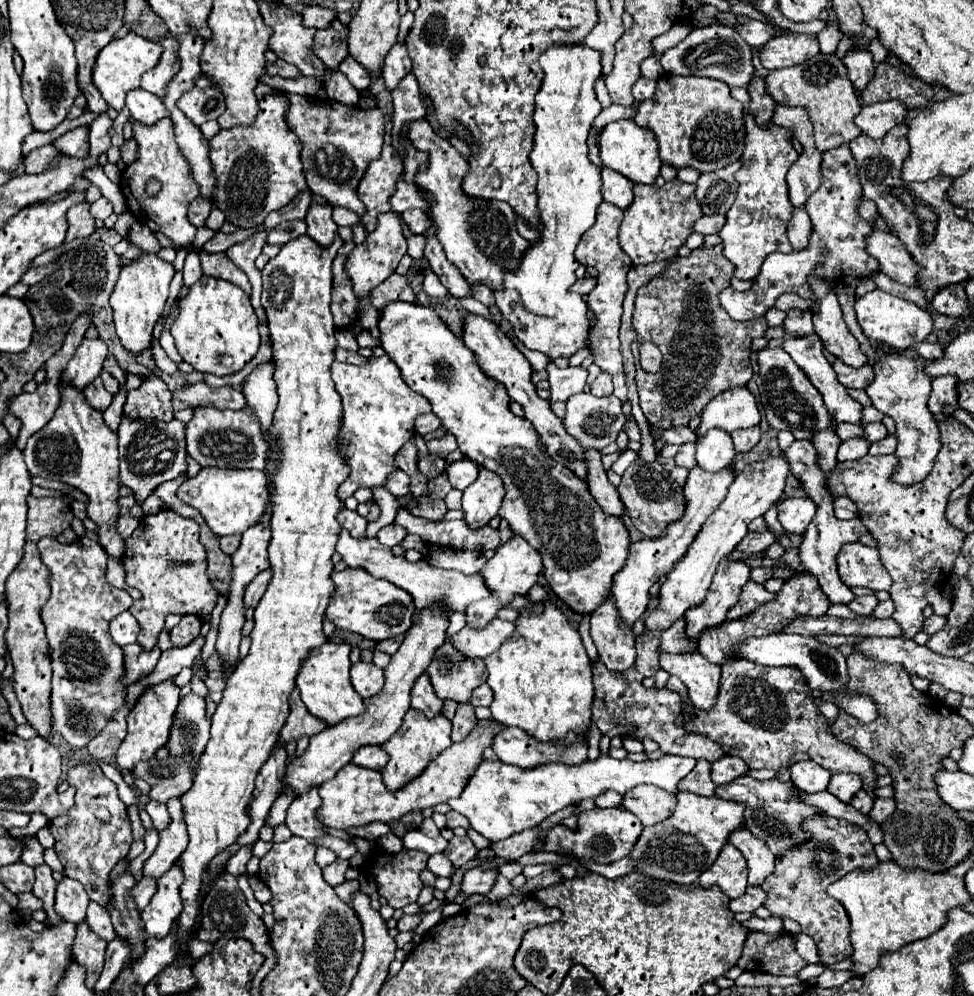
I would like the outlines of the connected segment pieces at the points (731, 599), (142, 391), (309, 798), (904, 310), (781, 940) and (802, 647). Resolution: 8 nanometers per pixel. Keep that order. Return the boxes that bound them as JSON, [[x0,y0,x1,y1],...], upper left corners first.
[[684,558,750,638],[122,372,174,422],[286,788,328,845],[854,288,932,350],[738,930,806,976],[736,634,848,692]]

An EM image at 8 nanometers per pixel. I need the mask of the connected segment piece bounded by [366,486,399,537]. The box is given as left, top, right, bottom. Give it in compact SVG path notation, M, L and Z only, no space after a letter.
M376 486L376 488L372 488L372 494L374 494L374 502L380 506L380 516L376 521L367 524L367 537L375 537L380 528L393 523L396 510L399 508L394 496L386 488Z

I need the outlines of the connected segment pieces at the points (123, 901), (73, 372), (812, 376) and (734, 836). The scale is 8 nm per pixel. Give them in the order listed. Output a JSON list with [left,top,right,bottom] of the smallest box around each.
[[110,872,146,960],[62,340,108,390],[764,326,862,424],[728,826,776,886]]

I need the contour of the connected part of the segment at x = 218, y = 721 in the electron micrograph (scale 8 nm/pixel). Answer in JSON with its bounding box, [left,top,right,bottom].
[178,234,348,954]

